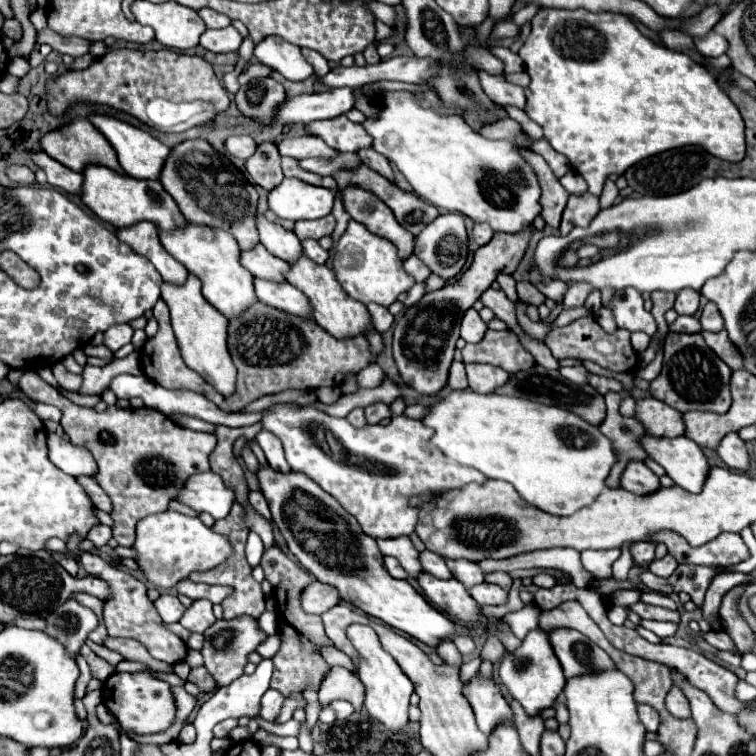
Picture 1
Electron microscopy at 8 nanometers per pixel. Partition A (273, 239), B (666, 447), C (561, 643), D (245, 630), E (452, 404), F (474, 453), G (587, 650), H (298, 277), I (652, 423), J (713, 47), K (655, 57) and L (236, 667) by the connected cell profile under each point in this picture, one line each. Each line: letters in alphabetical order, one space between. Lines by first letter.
A
B
C G
D L
E F
H
I
J
K

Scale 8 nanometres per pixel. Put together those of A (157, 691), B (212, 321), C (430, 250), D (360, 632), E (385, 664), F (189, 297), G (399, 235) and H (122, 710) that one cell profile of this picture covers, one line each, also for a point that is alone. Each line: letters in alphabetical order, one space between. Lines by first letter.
A H
B F
C
D E
G

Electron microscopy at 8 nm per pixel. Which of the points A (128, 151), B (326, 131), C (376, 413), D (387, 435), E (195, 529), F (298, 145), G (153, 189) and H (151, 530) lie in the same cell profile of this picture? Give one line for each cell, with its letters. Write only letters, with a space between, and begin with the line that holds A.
A
B
C
D
E H
F
G

